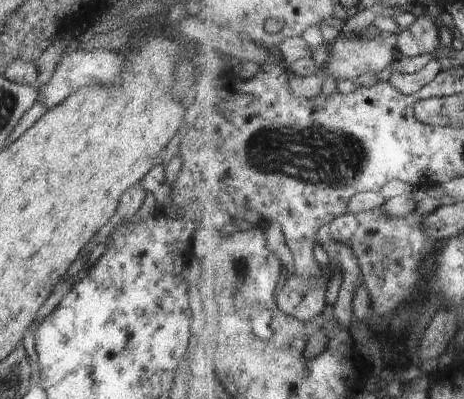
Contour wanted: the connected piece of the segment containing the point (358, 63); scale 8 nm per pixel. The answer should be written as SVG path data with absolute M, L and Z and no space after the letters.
M387 32L374 39L339 35L330 48L328 63L320 71L336 80L349 81L356 81L365 73L384 73L395 60L393 50L398 49L395 37Z

